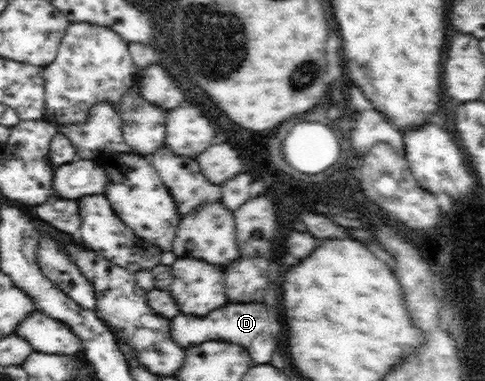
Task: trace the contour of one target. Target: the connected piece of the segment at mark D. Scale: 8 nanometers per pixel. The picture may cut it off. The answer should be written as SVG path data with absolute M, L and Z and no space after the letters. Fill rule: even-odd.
M229 303L223 307L209 312L209 315L195 316L179 314L171 319L171 336L172 340L183 347L187 348L205 343L207 341L220 340L223 343L237 344L244 347L248 352L249 359L252 359L252 365L269 364L273 361L277 339L275 335L279 333L281 325L273 319L269 319L265 303Z

